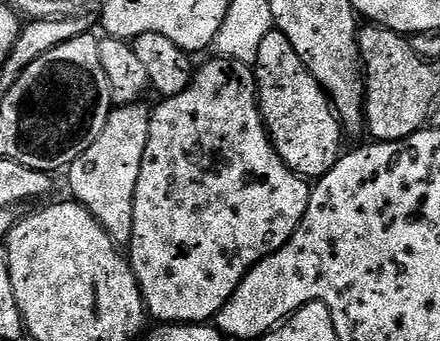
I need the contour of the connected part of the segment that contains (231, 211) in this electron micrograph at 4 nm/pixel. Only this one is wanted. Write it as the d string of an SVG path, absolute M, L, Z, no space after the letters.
M212 57L205 64L198 66L193 73L193 80L183 89L183 93L171 95L160 100L161 104L151 111L151 137L147 137L147 153L143 153L143 165L139 169L139 185L135 185L135 225L133 236L127 245L127 258L133 266L145 309L150 320L158 319L161 325L180 325L192 323L205 325L216 320L219 309L239 289L243 277L261 259L283 249L287 241L299 229L303 213L307 213L310 184L295 172L282 159L269 140L265 122L261 116L261 105L257 102L257 76L254 68L243 61Z

